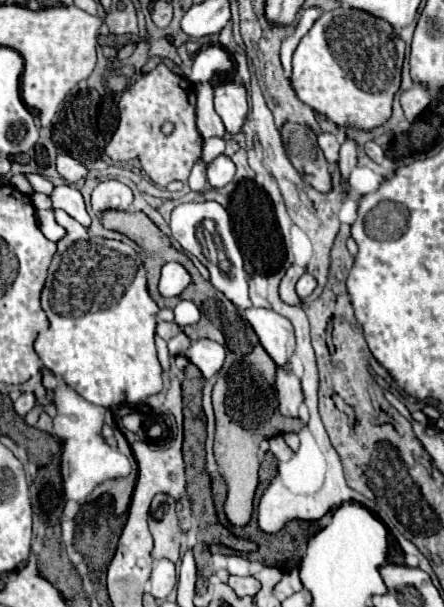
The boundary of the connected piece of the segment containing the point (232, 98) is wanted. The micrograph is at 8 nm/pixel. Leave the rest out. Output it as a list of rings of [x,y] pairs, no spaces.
[[[227,76],[225,80],[213,84],[215,112],[221,116],[229,132],[239,132],[245,122],[245,114],[247,114],[245,96],[247,96],[245,86],[235,76]]]

